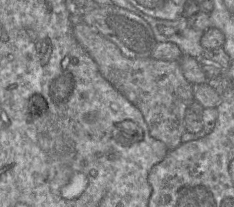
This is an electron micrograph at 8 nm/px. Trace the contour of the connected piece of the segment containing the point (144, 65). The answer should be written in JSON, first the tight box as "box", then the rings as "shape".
{"box":[73,20,194,151],"shape":[[[81,20],[74,21],[73,35],[95,61],[102,76],[140,110],[150,135],[163,142],[169,151],[177,148],[186,131],[186,110],[194,101],[192,85],[184,77],[179,62],[156,60],[152,57],[127,58],[113,42]]]}

